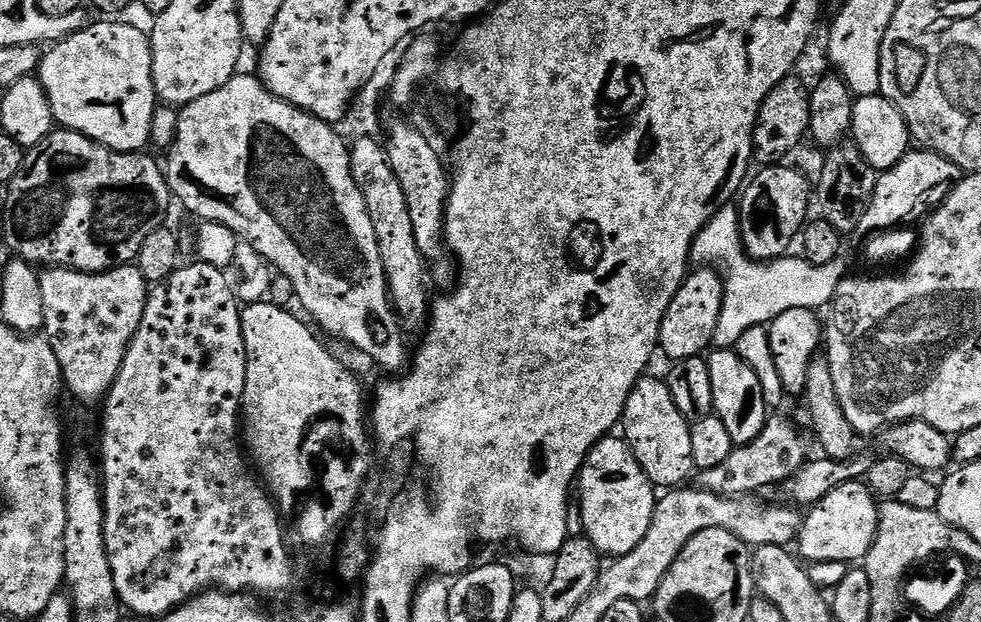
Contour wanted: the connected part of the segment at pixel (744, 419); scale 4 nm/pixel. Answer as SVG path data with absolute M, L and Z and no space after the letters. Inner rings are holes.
M713 349L706 361L712 384L713 411L724 422L733 445L744 447L759 439L765 433L765 426L767 429L770 408L757 374L737 356L733 349Z

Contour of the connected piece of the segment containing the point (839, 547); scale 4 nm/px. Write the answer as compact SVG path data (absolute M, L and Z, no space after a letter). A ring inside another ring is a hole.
M863 483L841 485L803 517L803 528L798 533L799 555L820 564L848 566L851 560L863 561L879 530L880 513L877 497Z

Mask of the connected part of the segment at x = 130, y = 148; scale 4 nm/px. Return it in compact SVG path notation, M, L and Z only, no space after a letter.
M96 24L93 28L81 27L79 31L73 33L67 39L61 40L59 43L53 43L47 50L49 52L45 51L40 61L38 79L52 105L55 123L63 126L69 132L80 132L83 136L88 136L94 142L98 142L115 152L143 153L147 149L144 147L147 146L148 139L152 136L152 119L156 116L156 99L158 99L154 74L152 73L152 41L149 33L147 31L143 32L140 28L135 28L132 24Z

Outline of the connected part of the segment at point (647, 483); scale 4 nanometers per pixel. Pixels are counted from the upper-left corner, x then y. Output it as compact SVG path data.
M614 437L600 440L589 452L576 484L578 492L580 488L580 520L584 528L583 535L601 555L619 558L630 555L646 538L653 522L653 515L657 511L658 493L656 494L657 489L651 475L645 471L643 463L636 456L633 445L623 437Z

